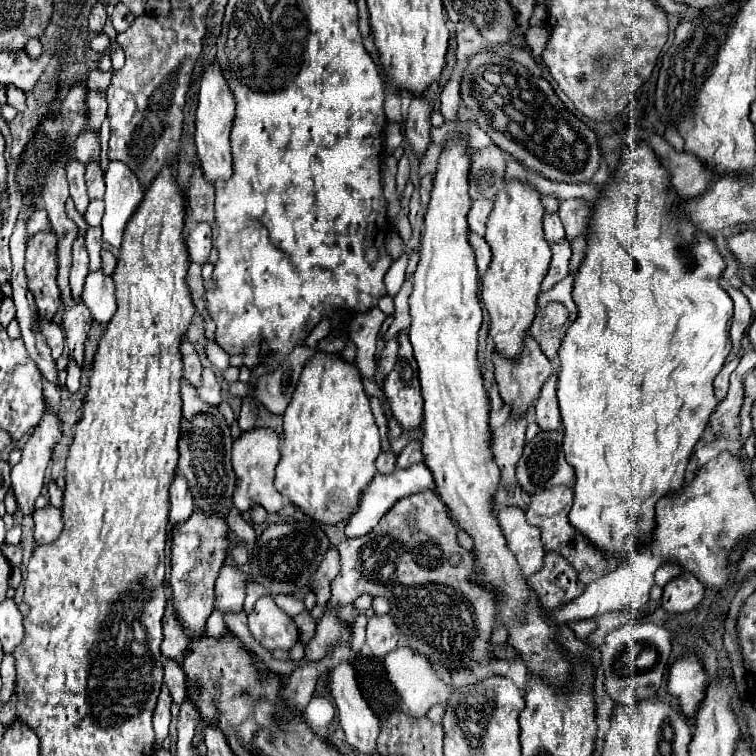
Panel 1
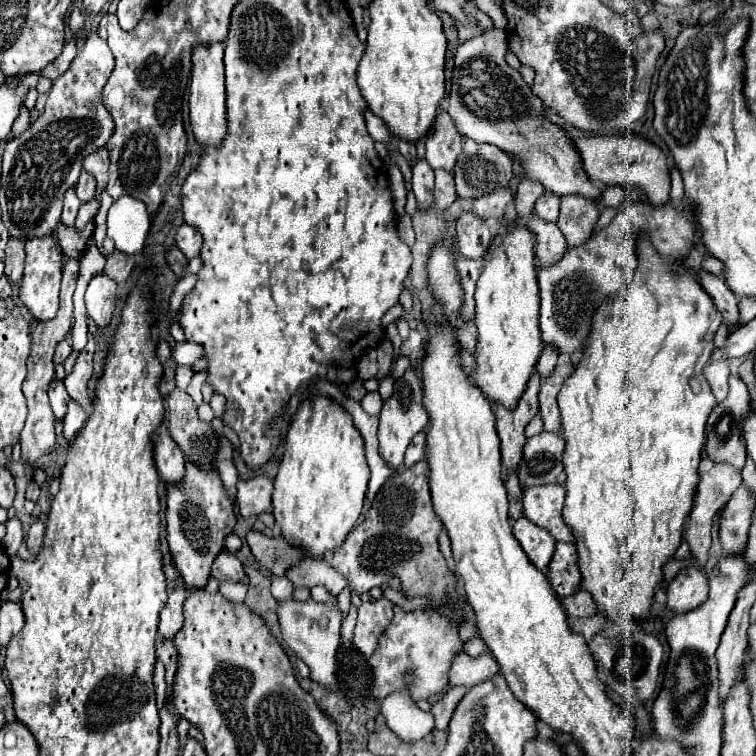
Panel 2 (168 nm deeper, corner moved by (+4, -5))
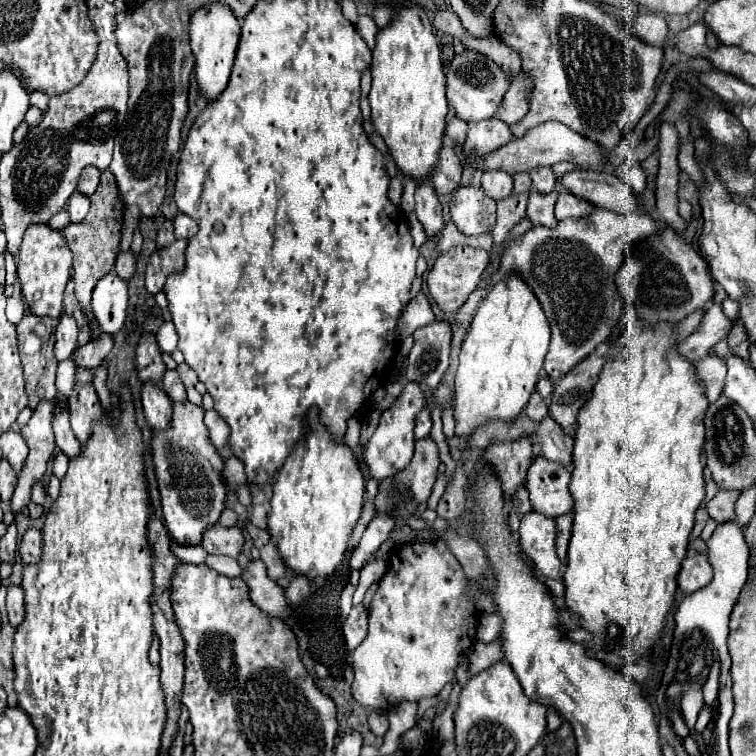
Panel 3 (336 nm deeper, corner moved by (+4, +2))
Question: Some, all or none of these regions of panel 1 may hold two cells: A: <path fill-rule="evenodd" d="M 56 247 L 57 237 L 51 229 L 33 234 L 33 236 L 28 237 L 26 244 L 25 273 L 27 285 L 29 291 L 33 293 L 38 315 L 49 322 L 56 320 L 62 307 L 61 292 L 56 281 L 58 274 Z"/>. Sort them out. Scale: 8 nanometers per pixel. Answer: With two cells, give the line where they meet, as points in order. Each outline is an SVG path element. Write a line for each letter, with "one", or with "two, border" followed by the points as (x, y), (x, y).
A: one

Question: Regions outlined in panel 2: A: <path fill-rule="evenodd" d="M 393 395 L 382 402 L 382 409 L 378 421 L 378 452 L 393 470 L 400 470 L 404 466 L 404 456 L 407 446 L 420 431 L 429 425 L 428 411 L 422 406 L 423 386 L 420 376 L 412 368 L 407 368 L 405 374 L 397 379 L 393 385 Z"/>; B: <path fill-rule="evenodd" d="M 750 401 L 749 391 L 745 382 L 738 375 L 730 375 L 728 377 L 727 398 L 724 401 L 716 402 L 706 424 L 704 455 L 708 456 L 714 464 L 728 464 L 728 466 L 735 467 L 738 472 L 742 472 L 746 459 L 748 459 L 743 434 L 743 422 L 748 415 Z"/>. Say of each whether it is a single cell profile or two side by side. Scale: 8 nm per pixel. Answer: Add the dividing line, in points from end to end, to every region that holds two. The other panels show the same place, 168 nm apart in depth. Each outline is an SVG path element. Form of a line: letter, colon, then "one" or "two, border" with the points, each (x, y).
A: one
B: one

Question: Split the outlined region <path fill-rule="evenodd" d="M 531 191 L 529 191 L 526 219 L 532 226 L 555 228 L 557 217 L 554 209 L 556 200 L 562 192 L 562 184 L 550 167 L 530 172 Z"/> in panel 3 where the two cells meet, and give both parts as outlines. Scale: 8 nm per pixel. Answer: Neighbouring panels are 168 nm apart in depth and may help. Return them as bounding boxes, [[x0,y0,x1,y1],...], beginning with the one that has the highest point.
[[530,167,559,195],[526,182,562,228]]

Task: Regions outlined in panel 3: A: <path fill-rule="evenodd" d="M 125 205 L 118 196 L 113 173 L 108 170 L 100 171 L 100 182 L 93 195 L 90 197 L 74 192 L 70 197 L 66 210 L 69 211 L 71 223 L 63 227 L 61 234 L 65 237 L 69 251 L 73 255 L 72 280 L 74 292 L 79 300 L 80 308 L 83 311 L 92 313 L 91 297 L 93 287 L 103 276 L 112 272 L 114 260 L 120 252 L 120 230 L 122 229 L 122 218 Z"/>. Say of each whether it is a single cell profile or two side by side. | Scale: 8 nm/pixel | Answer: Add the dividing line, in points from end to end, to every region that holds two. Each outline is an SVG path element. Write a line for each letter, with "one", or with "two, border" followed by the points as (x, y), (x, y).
A: two, border (90, 197), (88, 211), (84, 217), (77, 223), (71, 223)

